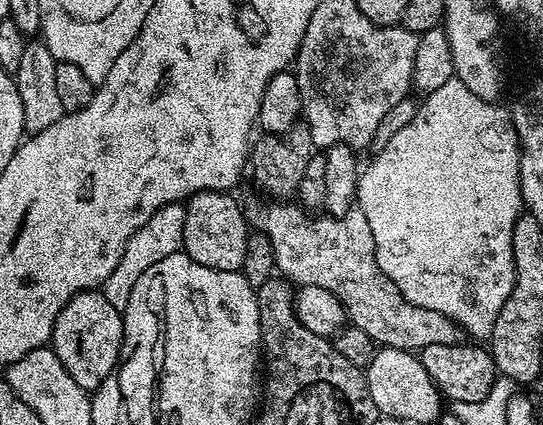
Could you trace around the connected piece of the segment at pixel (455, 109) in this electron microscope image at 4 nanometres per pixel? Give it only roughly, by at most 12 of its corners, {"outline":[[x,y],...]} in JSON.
{"outline":[[453,78],[363,165],[406,302],[491,337],[520,139]]}

